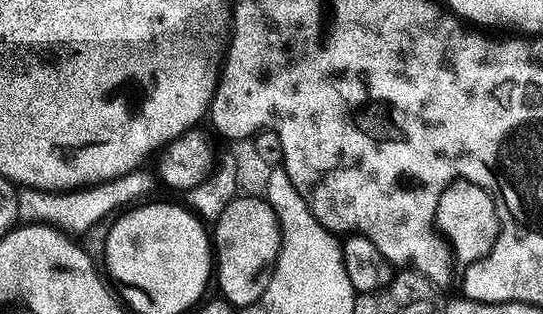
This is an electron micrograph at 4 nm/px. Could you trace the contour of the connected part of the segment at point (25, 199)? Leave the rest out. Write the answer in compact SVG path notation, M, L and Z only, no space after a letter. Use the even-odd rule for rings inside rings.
M148 168L130 171L120 178L110 179L107 183L93 184L88 188L74 189L70 192L44 192L34 189L21 189L17 198L17 212L21 223L49 224L74 236L86 232L96 222L107 219L110 212L117 213L142 199L145 199L158 186L155 173Z

